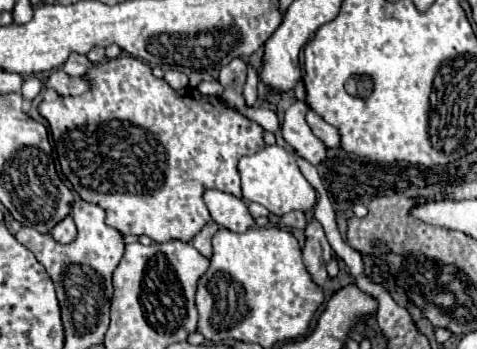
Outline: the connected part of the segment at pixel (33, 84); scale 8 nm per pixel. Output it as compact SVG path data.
M29 76L29 78L23 82L21 94L23 94L25 100L33 100L33 98L41 92L41 88L43 88L43 82L41 82L39 78L35 78L35 76Z

